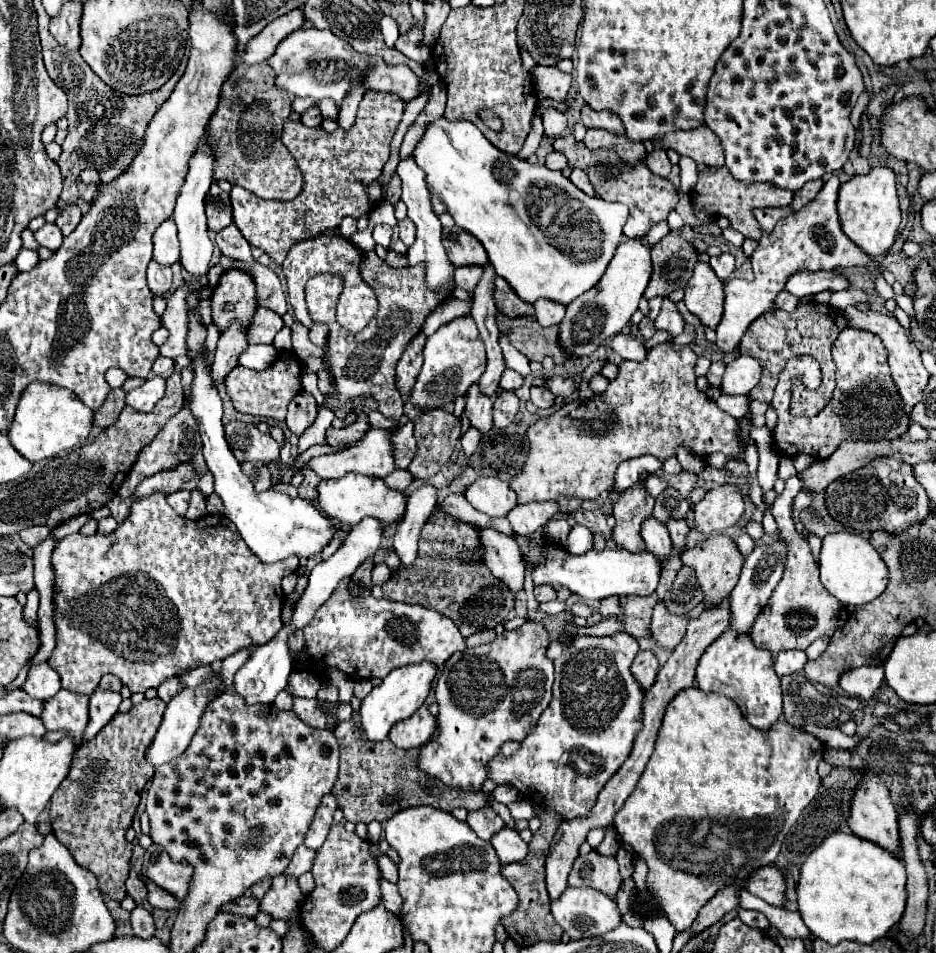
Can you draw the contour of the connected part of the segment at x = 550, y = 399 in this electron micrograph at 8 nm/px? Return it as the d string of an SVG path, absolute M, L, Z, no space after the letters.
M532 386L532 394L530 400L534 402L534 406L538 408L550 408L554 404L554 396L550 392L546 392L546 388L542 386Z

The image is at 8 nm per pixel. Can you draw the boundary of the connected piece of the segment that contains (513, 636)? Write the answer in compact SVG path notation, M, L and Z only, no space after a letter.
M526 622L524 626L496 636L494 642L466 648L454 652L450 660L440 670L436 680L436 702L438 702L438 736L420 746L418 770L440 780L448 788L460 790L482 790L484 780L488 780L488 762L500 754L500 748L508 740L524 740L538 724L540 714L548 708L554 684L554 664L546 658L546 648L550 644L548 632L542 622Z

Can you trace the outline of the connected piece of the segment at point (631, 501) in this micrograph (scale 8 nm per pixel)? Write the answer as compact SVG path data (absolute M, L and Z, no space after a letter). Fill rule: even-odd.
M638 482L620 496L620 500L614 504L616 526L612 528L612 540L616 542L616 546L630 552L646 550L640 528L652 516L652 508L654 498L644 490L642 482Z

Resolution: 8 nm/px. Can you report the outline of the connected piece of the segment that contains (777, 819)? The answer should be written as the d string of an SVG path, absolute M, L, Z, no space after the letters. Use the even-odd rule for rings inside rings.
M688 688L688 690L682 690L682 692L678 692L674 696L674 700L668 704L668 710L666 710L664 720L662 720L662 728L660 728L660 734L658 734L658 740L656 740L656 750L652 752L650 762L646 764L646 770L644 770L638 786L628 796L628 800L624 802L624 806L618 810L618 814L614 818L614 828L618 830L620 840L626 842L626 844L630 844L632 850L648 862L648 880L646 880L646 884L652 890L652 894L656 894L656 898L662 904L668 920L672 922L672 926L678 932L688 930L692 926L692 922L696 920L700 908L718 890L722 890L726 886L740 886L740 884L744 884L746 876L750 872L754 872L756 868L774 864L774 860L776 860L776 856L780 852L780 844L782 844L784 836L796 824L796 820L802 814L802 810L818 794L820 776L818 776L816 768L818 768L818 762L824 756L824 750L826 750L826 746L814 734L808 734L804 730L796 730L790 724L786 724L784 720L778 720L770 730L758 730L758 728L750 726L748 720L742 716L740 708L730 698L726 698L722 694L702 692L700 688ZM732 844L738 844L740 850L744 852L744 856L732 856Z

